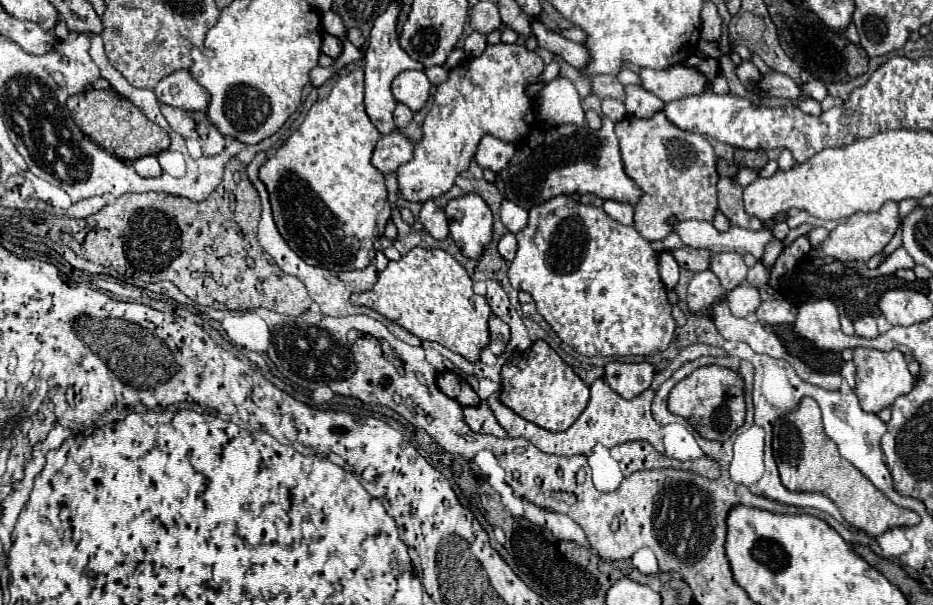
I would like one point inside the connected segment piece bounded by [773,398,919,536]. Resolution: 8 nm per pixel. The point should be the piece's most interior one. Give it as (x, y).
(808, 461)

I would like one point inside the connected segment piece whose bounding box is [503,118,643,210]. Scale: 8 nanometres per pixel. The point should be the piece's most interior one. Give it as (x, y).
(572, 159)

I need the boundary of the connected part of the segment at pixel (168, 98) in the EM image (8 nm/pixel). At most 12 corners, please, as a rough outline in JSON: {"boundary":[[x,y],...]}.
{"boundary":[[177,70],[155,86],[159,102],[207,110],[211,94]]}

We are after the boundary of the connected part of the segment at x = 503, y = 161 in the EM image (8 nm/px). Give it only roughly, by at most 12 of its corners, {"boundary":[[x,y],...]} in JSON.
{"boundary":[[491,134],[477,146],[475,160],[495,174],[507,168],[515,146]]}

